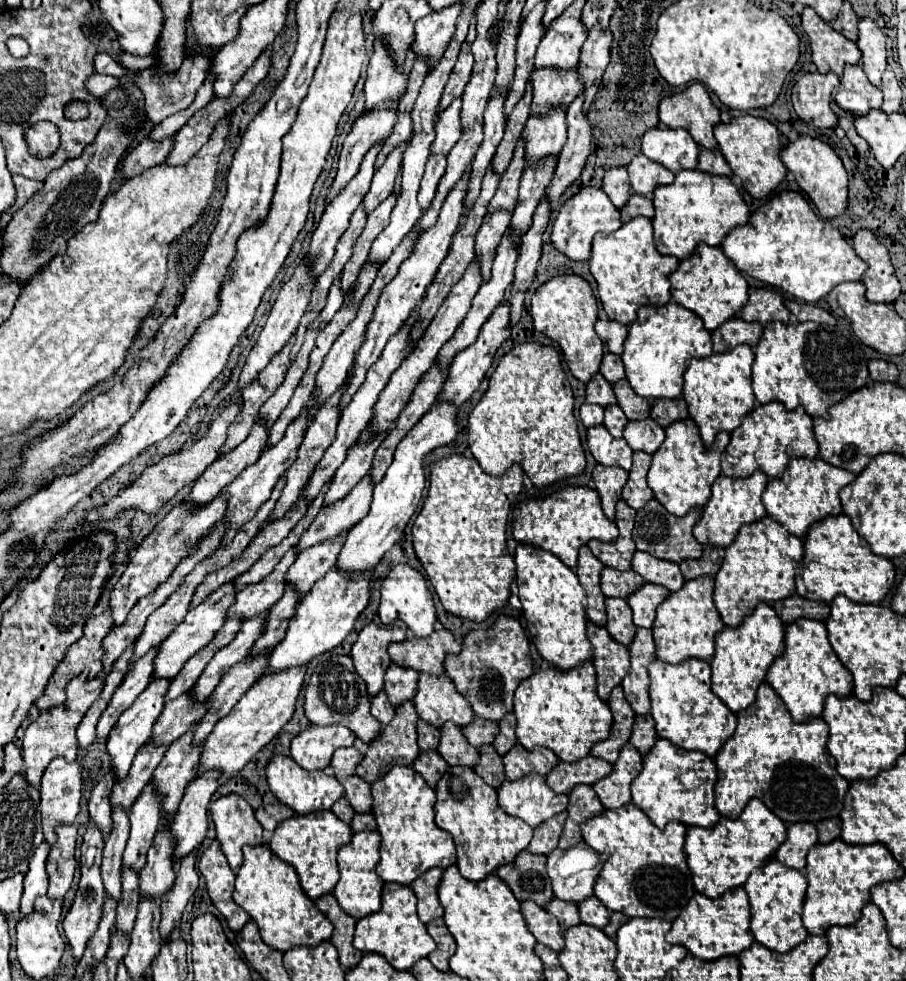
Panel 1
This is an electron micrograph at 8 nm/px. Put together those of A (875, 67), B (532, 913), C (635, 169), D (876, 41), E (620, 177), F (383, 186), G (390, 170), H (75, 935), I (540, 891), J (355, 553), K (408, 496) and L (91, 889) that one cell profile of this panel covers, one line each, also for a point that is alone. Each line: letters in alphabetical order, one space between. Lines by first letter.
A D
B
C
E
F G
H L
I
J K

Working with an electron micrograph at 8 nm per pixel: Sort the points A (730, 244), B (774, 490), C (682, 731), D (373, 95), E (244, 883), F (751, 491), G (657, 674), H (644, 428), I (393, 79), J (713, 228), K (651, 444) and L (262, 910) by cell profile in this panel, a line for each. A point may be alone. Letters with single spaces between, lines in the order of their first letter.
A
B
C G
D I
E L
F
H K
J

